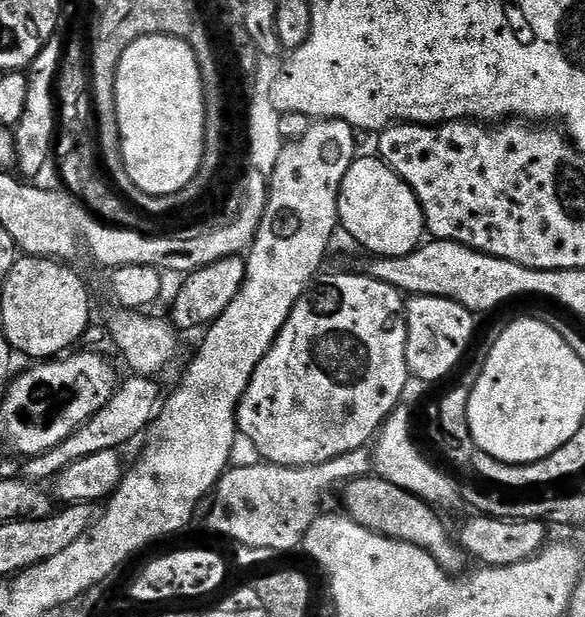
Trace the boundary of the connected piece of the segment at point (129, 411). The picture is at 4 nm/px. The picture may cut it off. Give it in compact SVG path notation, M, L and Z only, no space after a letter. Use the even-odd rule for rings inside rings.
M130 376L117 387L114 396L102 409L96 413L90 421L74 431L70 437L37 457L25 459L18 470L19 477L33 484L42 480L53 479L72 463L79 459L95 454L95 452L121 449L120 446L134 439L143 429L144 431L152 424L159 409L162 393L155 379Z

